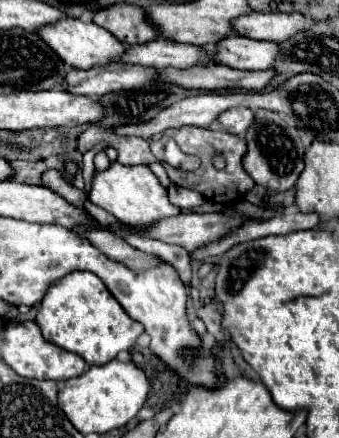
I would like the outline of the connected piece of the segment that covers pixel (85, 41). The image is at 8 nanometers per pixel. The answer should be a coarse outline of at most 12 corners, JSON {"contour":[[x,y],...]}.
{"contour":[[78,18],[38,36],[72,68],[120,62],[126,46]]}

